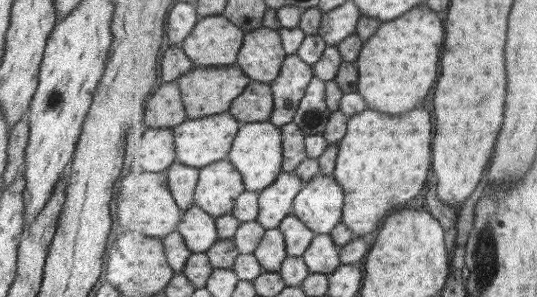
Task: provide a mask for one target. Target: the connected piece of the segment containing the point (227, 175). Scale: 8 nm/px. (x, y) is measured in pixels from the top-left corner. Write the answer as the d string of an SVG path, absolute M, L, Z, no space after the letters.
M229 159L201 168L201 182L197 188L197 204L214 216L221 217L236 210L239 198L245 194L248 185L243 172Z

